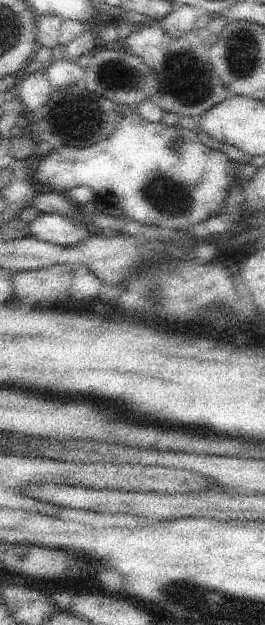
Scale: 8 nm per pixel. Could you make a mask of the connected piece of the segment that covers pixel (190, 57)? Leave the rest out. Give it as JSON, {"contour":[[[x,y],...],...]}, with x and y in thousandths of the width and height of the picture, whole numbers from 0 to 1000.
{"contour":[[[551,30],[521,43],[498,43],[498,53],[460,62],[460,72],[475,72],[475,82],[528,91],[574,114],[581,123],[604,133],[604,149],[581,152],[581,162],[611,171],[619,181],[664,181],[679,190],[725,187],[732,200],[762,194],[770,181],[868,155],[860,139],[830,130],[830,123],[808,117],[808,107],[792,101],[792,75],[823,66],[815,53],[792,53],[785,46],[725,46],[694,59],[642,59],[604,34]]]}

